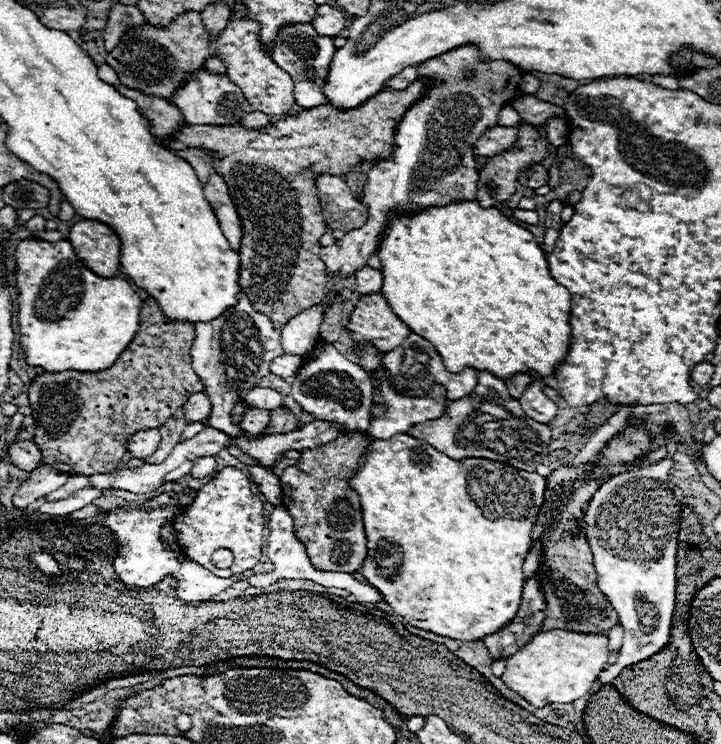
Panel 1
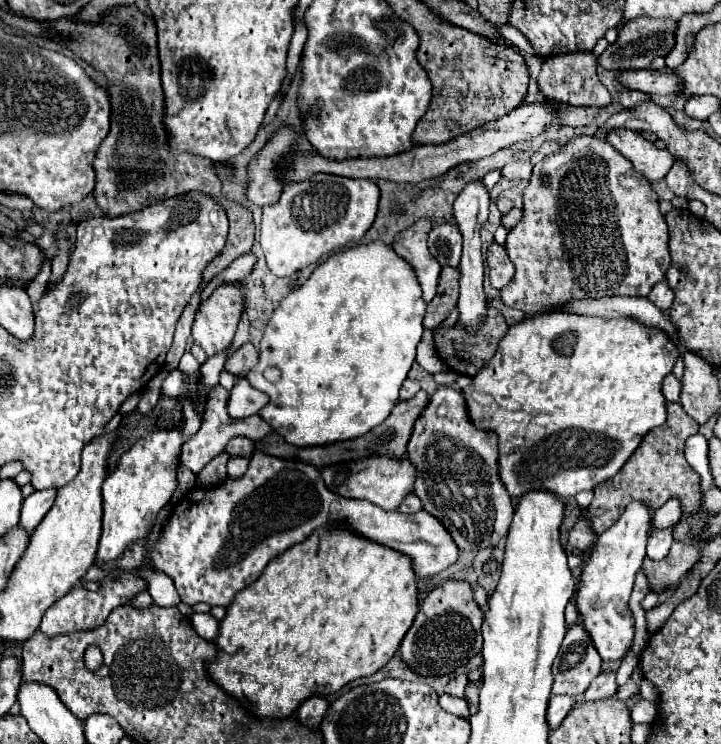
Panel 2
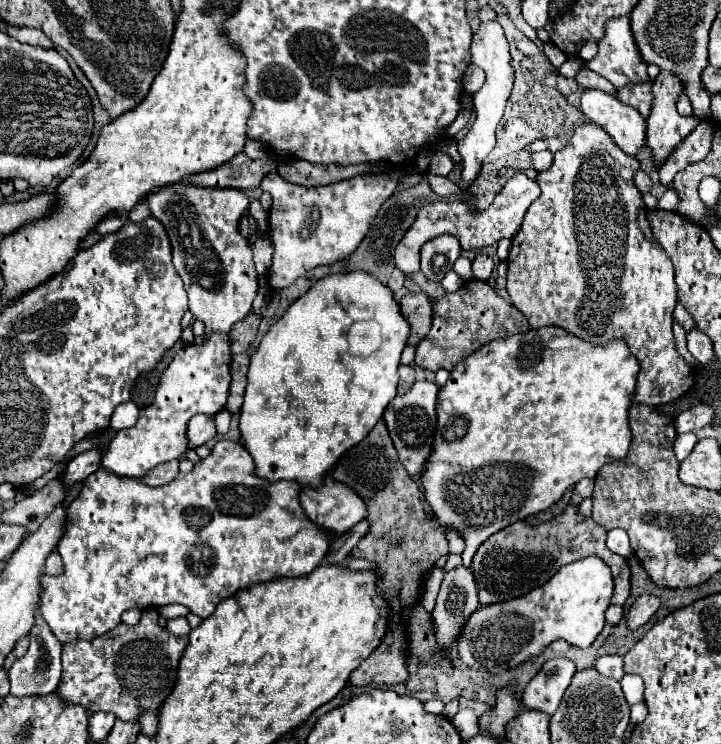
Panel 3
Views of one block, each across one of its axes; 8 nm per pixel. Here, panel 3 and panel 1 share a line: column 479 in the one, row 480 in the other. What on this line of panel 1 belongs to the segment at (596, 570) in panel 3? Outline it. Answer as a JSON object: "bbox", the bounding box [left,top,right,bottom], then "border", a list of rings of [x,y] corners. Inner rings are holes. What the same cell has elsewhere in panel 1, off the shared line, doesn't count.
{"bbox":[586,460,682,684],"border":[[[662,460],[614,476],[596,490],[586,508],[586,536],[594,554],[598,588],[616,608],[624,628],[624,642],[616,662],[598,678],[602,684],[610,684],[622,668],[662,652],[672,636],[682,490],[670,482],[670,466],[672,460],[668,464]]]}

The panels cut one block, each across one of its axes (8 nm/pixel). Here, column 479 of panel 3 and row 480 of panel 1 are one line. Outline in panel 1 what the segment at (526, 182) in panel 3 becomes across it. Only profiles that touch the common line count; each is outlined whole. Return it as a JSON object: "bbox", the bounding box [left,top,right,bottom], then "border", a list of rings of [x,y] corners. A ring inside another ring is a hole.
{"bbox":[174,466,266,578],"border":[[[226,466],[198,490],[194,500],[198,502],[180,508],[180,512],[174,518],[176,540],[182,552],[220,578],[230,578],[236,572],[246,572],[254,568],[262,556],[262,536],[266,518],[264,518],[264,504],[252,492],[250,480],[238,468]],[[220,548],[226,548],[234,554],[234,566],[228,570],[212,566],[212,554]]]}

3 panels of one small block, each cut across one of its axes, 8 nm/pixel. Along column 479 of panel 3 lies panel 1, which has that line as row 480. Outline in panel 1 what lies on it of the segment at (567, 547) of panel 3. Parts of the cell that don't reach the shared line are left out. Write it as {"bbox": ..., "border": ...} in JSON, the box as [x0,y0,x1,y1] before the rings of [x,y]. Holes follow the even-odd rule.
{"bbox":[532,464,618,634],"border":[[[590,464],[582,466],[562,466],[548,476],[548,490],[544,506],[540,508],[540,516],[532,528],[532,540],[544,538],[544,556],[540,560],[542,566],[542,588],[546,598],[546,618],[542,622],[542,630],[572,630],[584,634],[608,634],[618,624],[618,614],[606,596],[598,588],[598,576],[594,570],[594,558],[586,536],[572,536],[574,518],[582,516],[582,508],[588,504],[592,494],[598,490],[600,482],[588,480]]]}

